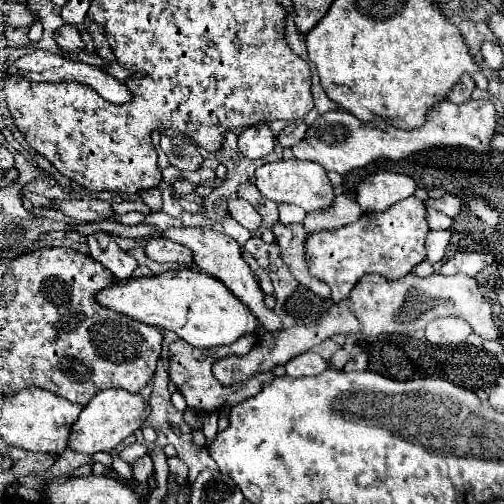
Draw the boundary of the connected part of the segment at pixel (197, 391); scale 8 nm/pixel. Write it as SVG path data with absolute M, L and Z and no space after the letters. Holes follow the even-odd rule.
M241 336L241 340L237 340L235 344L231 346L225 346L225 348L209 348L209 350L203 350L203 348L193 348L191 344L185 344L185 340L175 340L171 346L169 346L169 378L175 382L175 386L179 388L179 392L185 396L187 400L187 406L197 410L199 414L205 414L205 412L215 412L219 408L223 408L225 404L239 404L241 400L245 400L247 396L253 396L257 394L257 390L271 382L273 380L273 374L271 372L261 372L259 378L251 378L247 382L239 382L239 384L229 384L229 386L223 386L217 382L217 378L213 376L211 372L211 366L215 360L227 356L227 354L247 354L253 344L257 344L259 336ZM181 384L185 384L187 388L181 388Z

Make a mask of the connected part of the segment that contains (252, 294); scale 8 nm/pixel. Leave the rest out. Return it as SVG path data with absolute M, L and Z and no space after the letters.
M169 228L169 230L161 232L161 236L189 246L195 252L195 264L199 266L199 270L203 270L209 276L223 282L229 288L229 292L233 296L237 296L249 308L249 312L253 312L253 316L257 316L257 320L261 320L261 324L265 324L267 332L277 332L283 328L279 316L265 306L265 302L263 302L265 294L259 286L259 280L253 274L253 270L249 268L249 264L243 260L241 246L231 236L227 236L223 232L215 232L211 228Z

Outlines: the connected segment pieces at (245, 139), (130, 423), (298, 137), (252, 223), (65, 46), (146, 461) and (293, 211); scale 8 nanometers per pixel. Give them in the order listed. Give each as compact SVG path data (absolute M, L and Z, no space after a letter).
M267 124L249 126L239 134L239 148L241 154L249 160L259 160L267 156L275 146L275 134Z
M107 388L105 392L97 392L97 396L89 400L89 404L79 414L79 420L73 424L69 448L85 454L107 452L115 448L121 440L131 436L135 430L139 430L149 414L151 414L151 406L147 400L143 400L141 394L125 392L121 388Z
M291 122L291 124L287 124L287 126L279 132L277 140L279 140L281 146L291 148L291 146L299 144L299 142L305 138L305 132L307 132L307 124L303 124L303 122Z
M233 198L229 200L229 212L231 216L249 232L255 232L261 226L261 216L259 212L243 198Z
M63 24L57 32L55 32L55 42L57 46L67 52L67 54L77 54L83 50L83 40L81 40L81 34L75 26L71 24Z
M148 455L140 458L131 466L133 469L132 478L138 482L147 483L149 476L154 471L153 461Z
M279 204L279 220L281 224L295 224L295 222L303 222L305 220L305 210L297 208L293 204Z

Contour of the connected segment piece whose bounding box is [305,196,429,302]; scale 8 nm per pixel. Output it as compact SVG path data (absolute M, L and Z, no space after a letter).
M411 196L393 204L385 212L367 212L349 226L311 234L305 244L309 272L329 284L333 302L341 302L365 274L379 274L389 280L407 276L413 266L425 260L427 232L425 204Z

